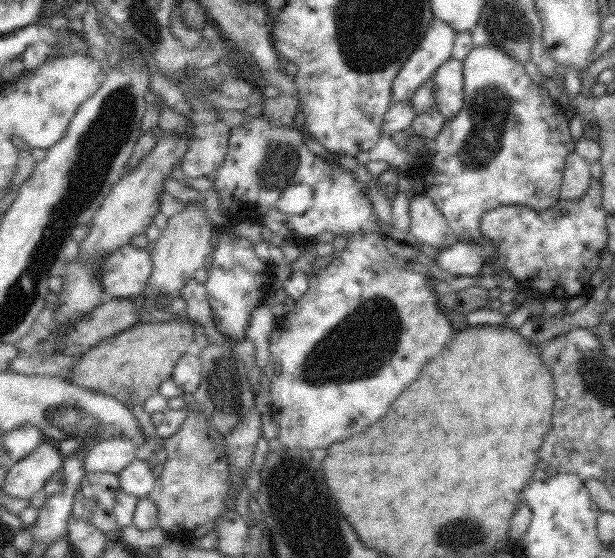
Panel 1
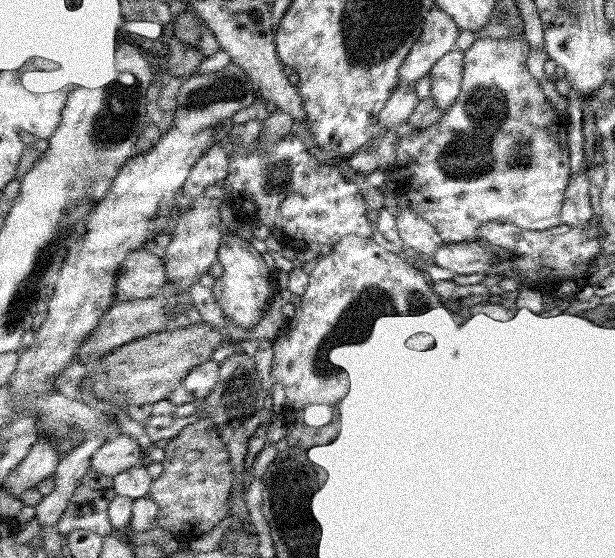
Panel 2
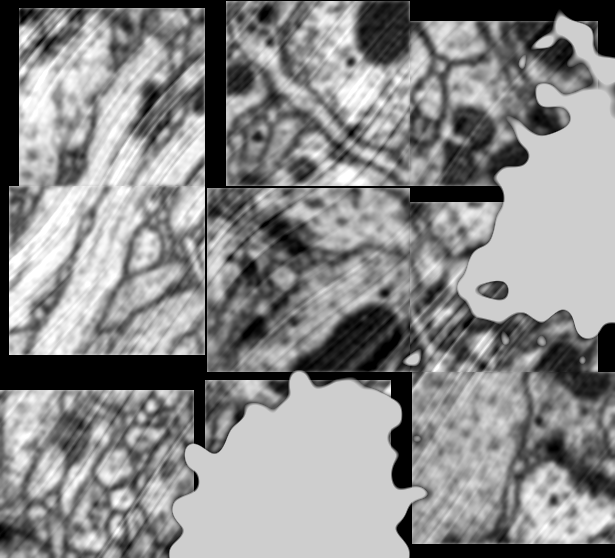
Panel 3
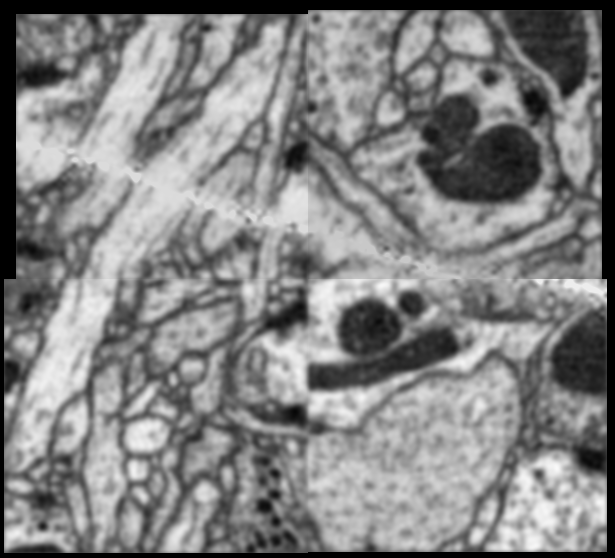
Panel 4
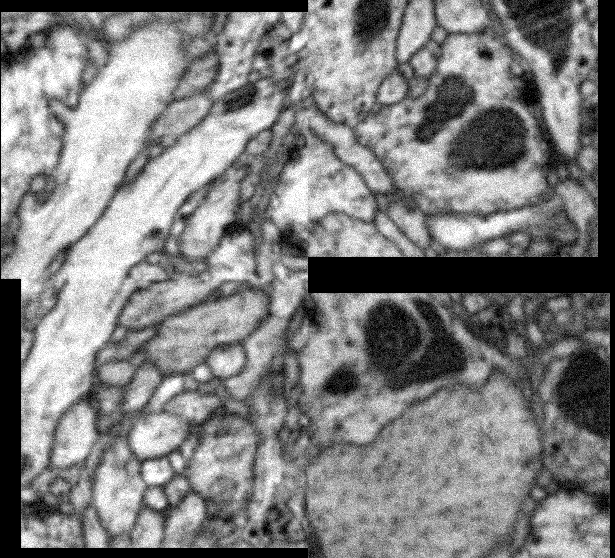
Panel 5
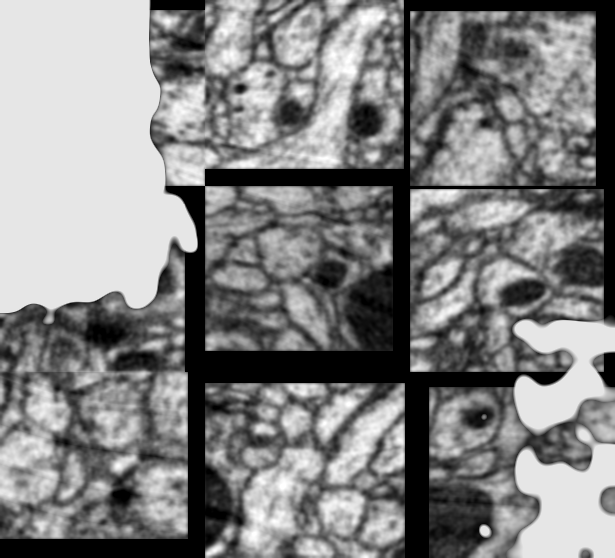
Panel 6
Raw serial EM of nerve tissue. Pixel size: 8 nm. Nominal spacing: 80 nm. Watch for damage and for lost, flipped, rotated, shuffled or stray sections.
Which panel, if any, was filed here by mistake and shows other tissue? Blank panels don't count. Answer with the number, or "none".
6

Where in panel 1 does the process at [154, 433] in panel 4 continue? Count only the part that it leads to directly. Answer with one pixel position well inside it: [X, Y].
[112, 457]

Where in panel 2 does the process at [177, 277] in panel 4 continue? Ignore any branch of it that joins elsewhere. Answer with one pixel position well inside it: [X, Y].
[141, 277]

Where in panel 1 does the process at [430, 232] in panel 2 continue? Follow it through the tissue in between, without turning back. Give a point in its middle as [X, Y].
[428, 224]

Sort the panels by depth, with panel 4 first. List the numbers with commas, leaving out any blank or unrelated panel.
4, 5, 3, 2, 1

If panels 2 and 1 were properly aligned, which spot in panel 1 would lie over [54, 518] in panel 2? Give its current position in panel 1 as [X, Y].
[59, 515]

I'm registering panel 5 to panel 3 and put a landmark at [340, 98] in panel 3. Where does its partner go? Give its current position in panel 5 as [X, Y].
[323, 88]

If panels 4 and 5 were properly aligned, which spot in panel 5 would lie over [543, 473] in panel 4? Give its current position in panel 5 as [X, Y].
[567, 515]

